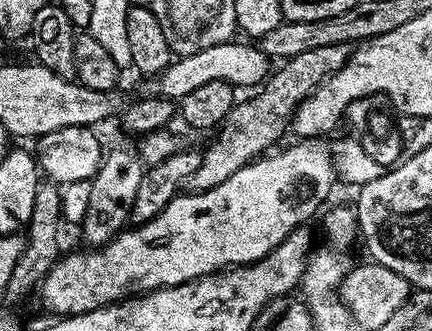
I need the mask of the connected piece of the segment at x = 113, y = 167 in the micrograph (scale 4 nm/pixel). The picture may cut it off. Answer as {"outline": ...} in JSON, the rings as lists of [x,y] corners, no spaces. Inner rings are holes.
{"outline":[[[136,148],[113,149],[101,158],[101,165],[88,182],[89,194],[85,197],[85,214],[81,217],[81,237],[89,247],[109,244],[118,233],[130,224],[129,212],[135,200],[139,181],[143,179],[146,166]]]}

